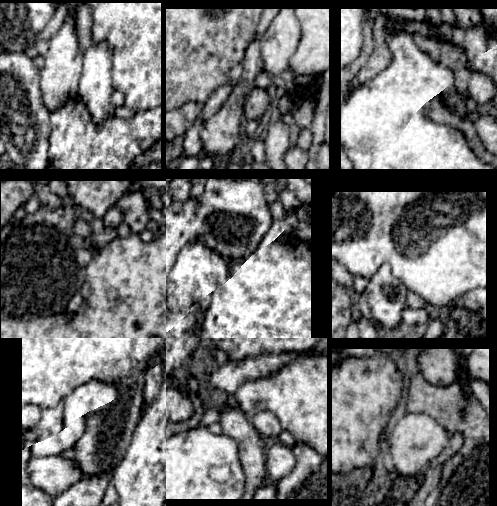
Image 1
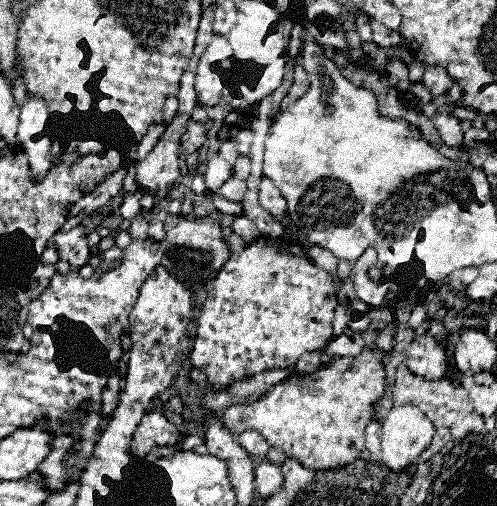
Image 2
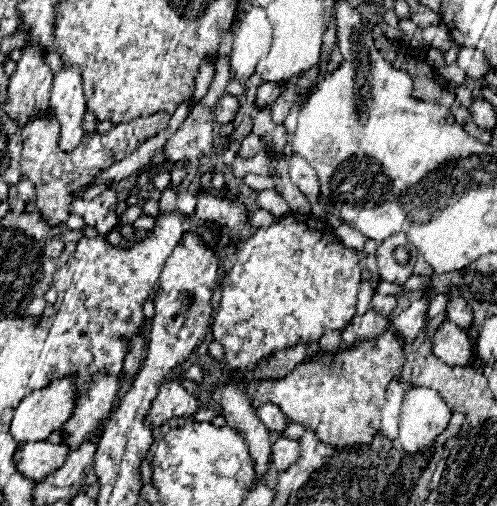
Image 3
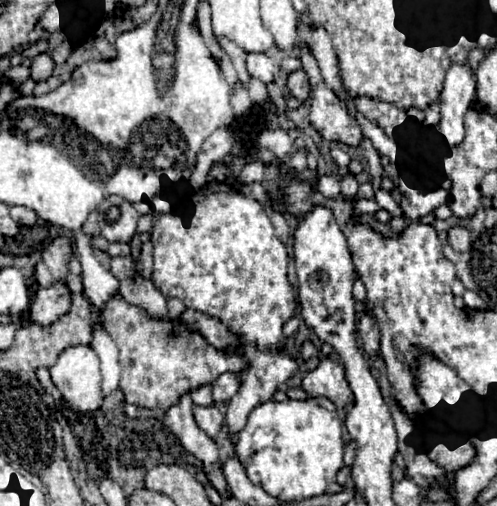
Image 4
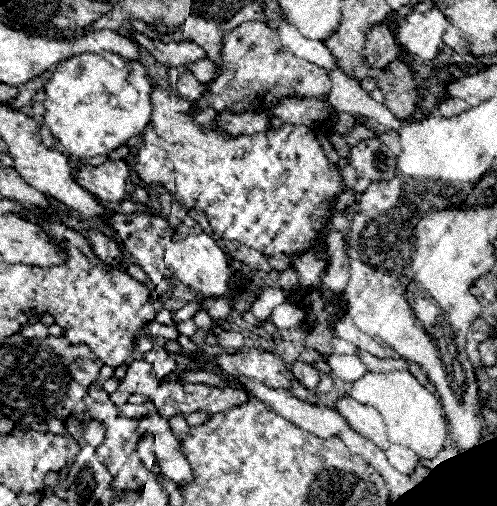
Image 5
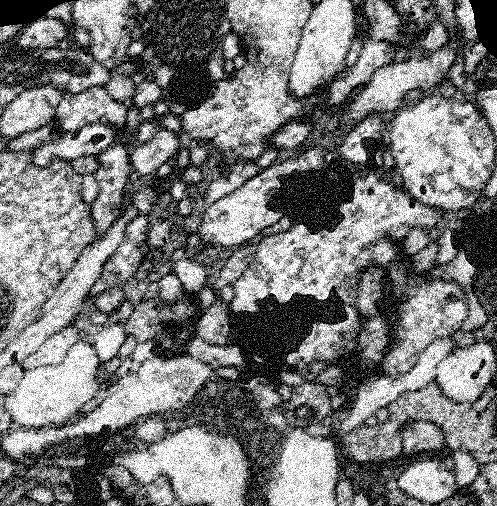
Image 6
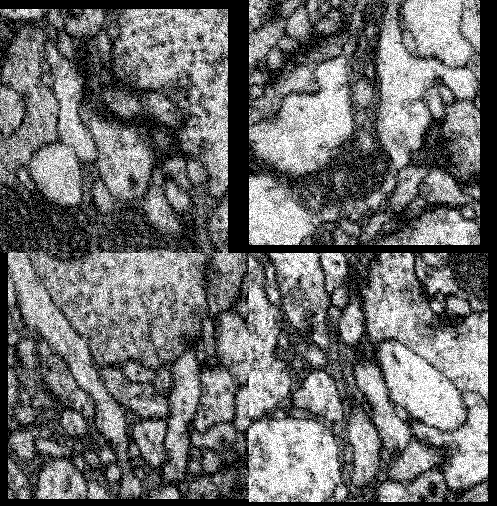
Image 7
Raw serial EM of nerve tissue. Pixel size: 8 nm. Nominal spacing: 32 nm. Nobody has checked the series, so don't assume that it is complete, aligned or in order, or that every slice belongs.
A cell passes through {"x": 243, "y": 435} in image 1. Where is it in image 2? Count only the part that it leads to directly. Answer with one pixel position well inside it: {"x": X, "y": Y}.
{"x": 220, "y": 442}

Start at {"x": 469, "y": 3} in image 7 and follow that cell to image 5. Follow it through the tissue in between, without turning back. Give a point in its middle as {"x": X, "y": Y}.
{"x": 366, "y": 421}

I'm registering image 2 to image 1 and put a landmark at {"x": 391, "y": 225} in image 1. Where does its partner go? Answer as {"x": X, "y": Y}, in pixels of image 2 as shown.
{"x": 373, "y": 209}

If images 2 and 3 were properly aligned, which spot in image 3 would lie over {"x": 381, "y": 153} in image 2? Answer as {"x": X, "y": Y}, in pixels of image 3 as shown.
{"x": 414, "y": 135}

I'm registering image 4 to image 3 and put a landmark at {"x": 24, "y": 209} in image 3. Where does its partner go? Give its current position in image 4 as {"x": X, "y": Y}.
{"x": 491, "y": 203}

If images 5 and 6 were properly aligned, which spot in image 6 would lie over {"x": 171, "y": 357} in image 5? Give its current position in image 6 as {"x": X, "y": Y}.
{"x": 152, "y": 170}

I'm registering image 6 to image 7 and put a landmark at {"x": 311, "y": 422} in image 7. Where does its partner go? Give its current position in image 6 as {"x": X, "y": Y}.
{"x": 391, "y": 141}

